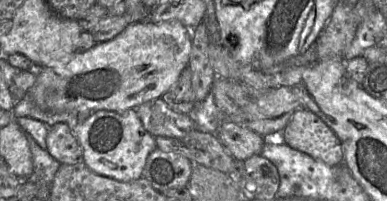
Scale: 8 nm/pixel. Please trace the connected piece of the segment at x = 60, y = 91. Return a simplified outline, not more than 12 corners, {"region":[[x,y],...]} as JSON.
{"region":[[178,20],[130,23],[43,67],[61,112],[137,109],[189,63]]}

